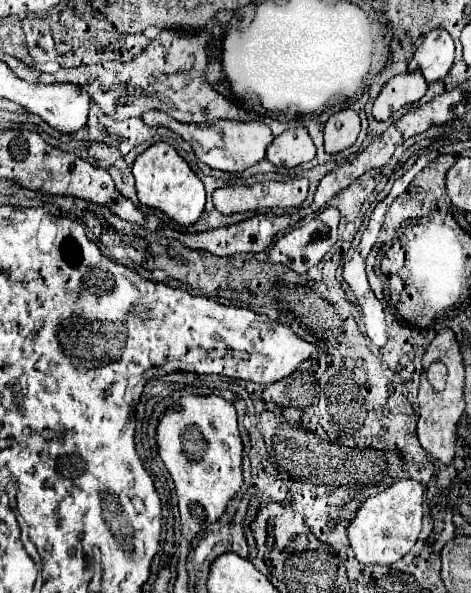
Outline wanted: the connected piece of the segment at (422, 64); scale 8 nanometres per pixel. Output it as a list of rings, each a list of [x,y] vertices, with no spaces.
[[[433,29],[417,47],[409,71],[421,71],[425,81],[431,85],[447,77],[453,65],[453,55],[455,47],[451,35],[443,29]]]

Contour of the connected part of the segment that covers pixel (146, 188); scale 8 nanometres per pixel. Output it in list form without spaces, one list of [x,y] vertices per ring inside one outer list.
[[[155,143],[143,151],[133,163],[133,177],[137,185],[137,197],[141,205],[163,211],[179,225],[193,225],[205,207],[205,189],[191,167],[179,157],[169,143]]]

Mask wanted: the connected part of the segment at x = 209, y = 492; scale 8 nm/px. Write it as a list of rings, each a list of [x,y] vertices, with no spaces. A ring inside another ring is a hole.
[[[187,395],[181,399],[179,407],[169,407],[159,415],[155,441],[159,457],[175,483],[181,511],[181,539],[189,545],[221,517],[229,499],[243,483],[243,443],[237,431],[235,407],[231,401],[217,395]]]

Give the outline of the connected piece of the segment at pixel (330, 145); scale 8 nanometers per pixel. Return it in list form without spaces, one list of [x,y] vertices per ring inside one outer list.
[[[353,109],[331,115],[325,123],[325,151],[331,155],[349,149],[357,141],[359,131],[361,119]]]

